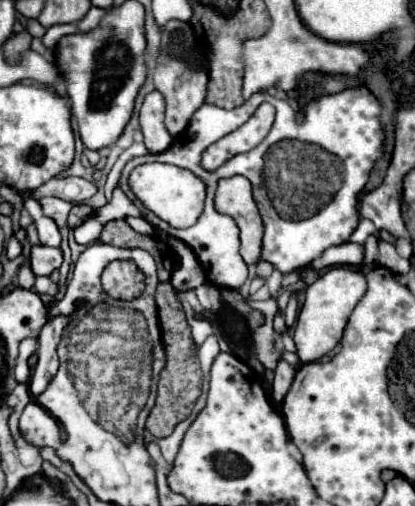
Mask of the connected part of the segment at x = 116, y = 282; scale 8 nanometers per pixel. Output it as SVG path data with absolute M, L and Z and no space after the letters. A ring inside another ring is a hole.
M116 260L106 266L102 274L104 290L118 300L132 300L142 294L144 274L130 260Z

